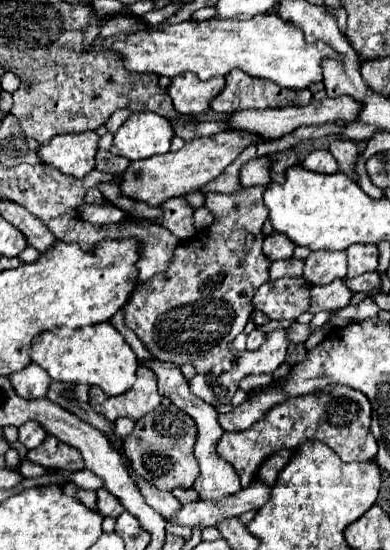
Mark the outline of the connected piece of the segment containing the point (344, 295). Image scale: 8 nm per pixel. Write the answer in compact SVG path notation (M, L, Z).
M333 280L327 286L313 286L311 288L311 304L309 304L309 312L317 314L321 310L337 310L337 308L345 308L351 300L353 292L349 288L345 288L343 280Z

